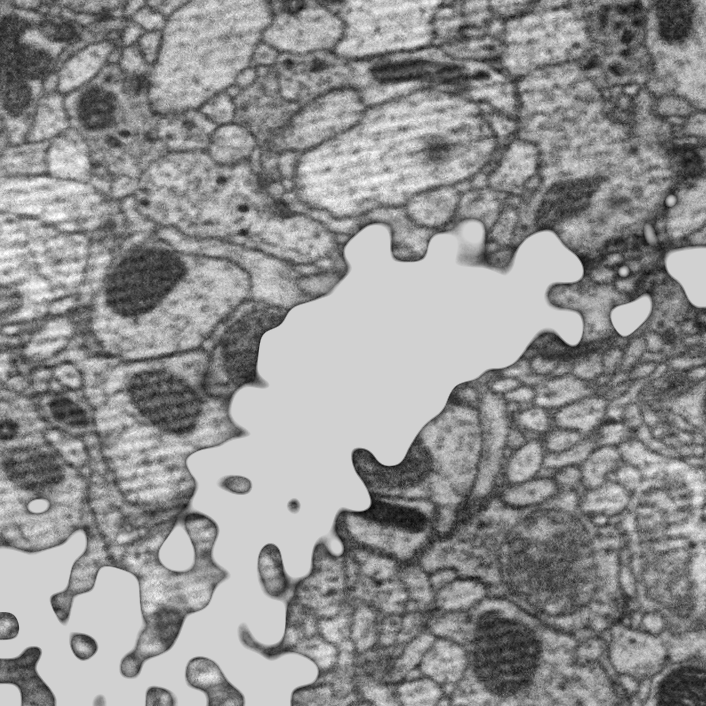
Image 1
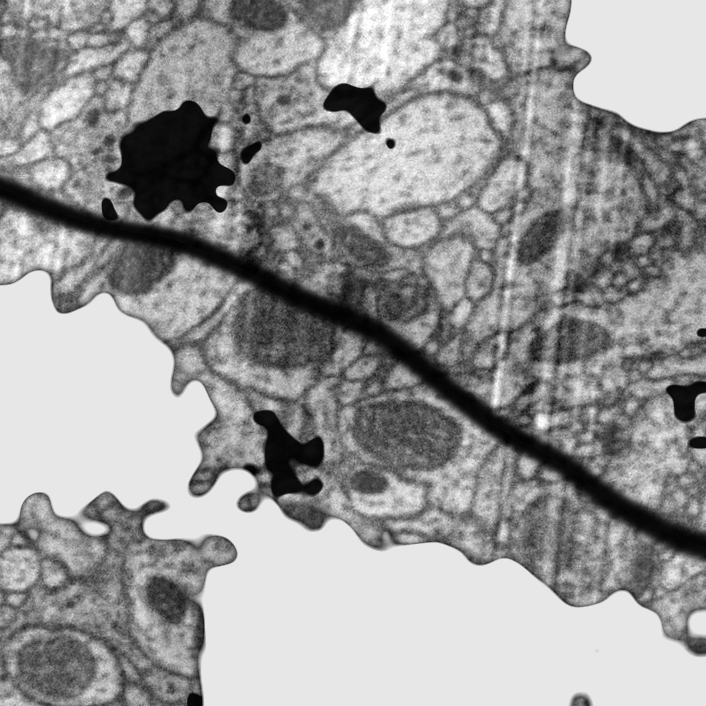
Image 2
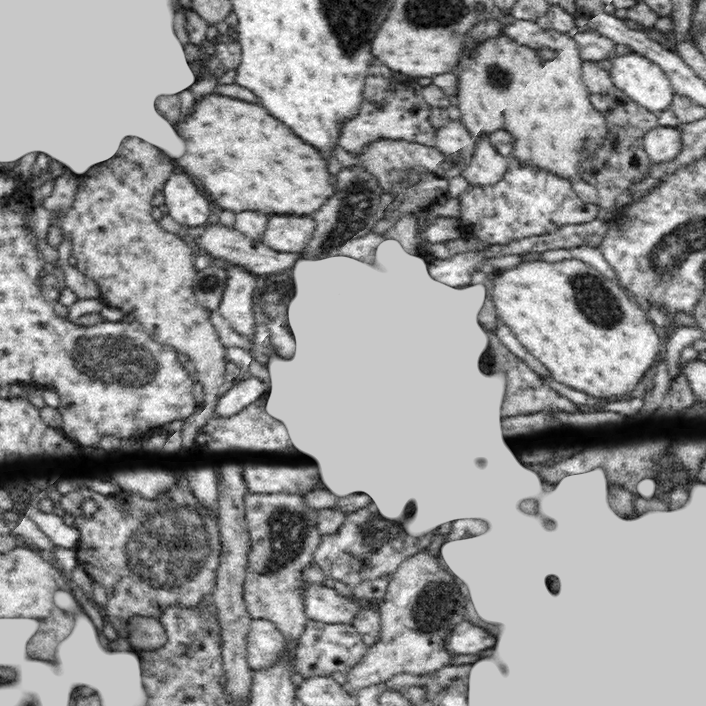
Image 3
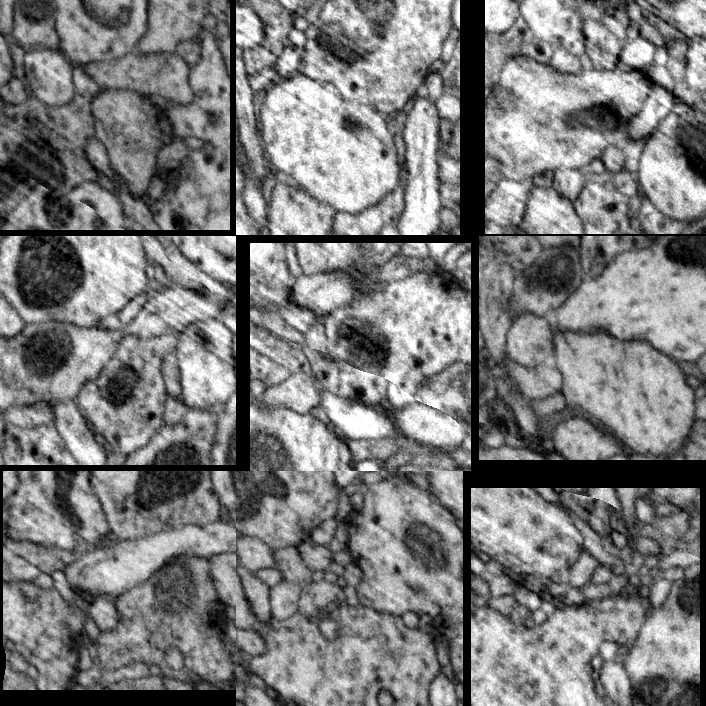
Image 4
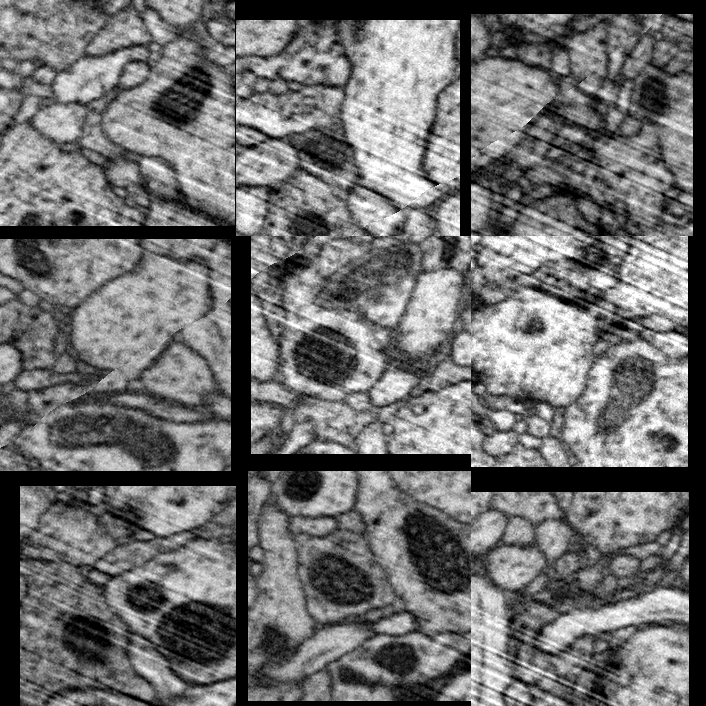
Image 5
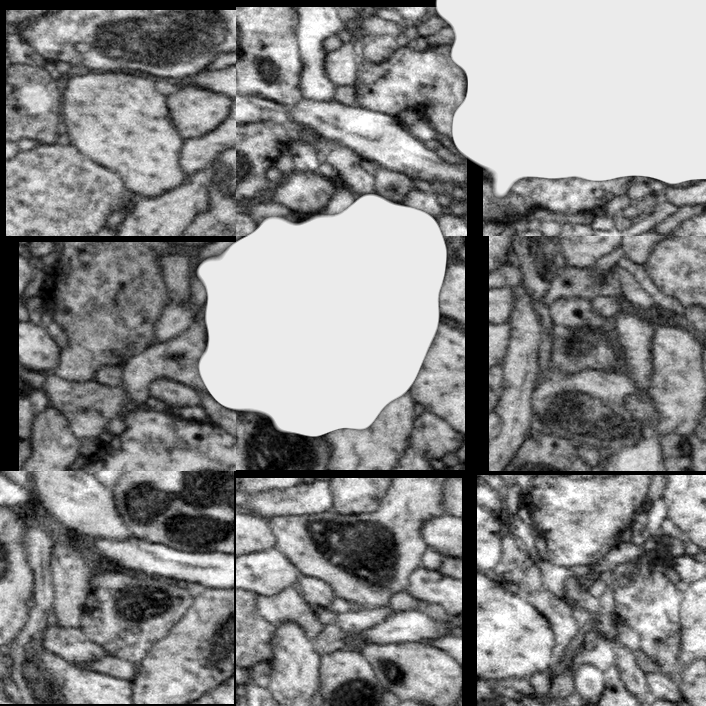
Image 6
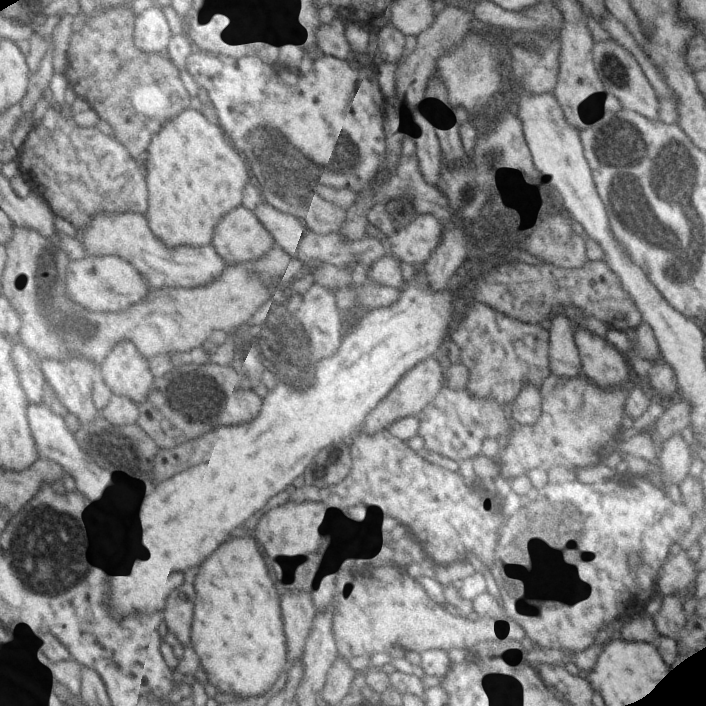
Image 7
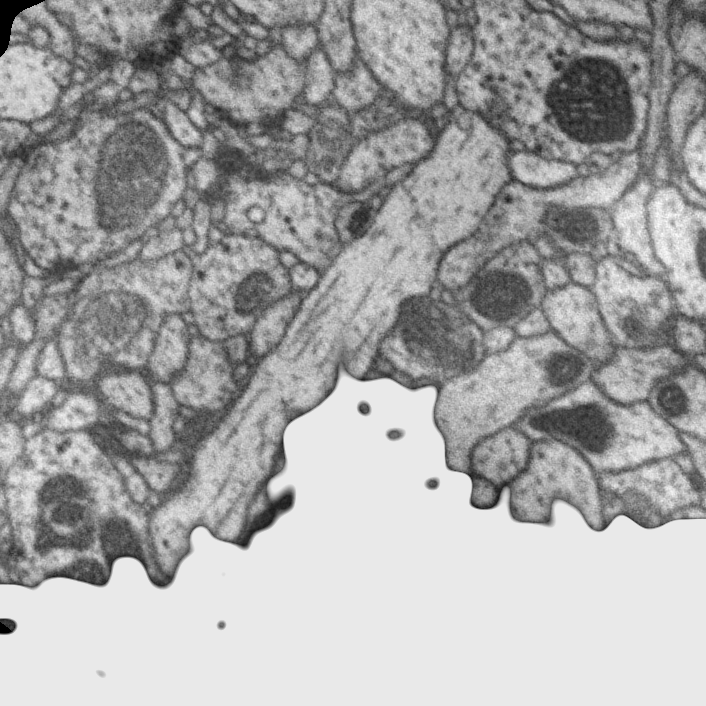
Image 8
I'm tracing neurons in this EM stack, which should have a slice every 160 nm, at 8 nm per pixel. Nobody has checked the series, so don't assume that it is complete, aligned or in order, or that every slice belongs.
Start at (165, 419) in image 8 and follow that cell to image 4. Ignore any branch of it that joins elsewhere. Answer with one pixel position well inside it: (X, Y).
(256, 554)

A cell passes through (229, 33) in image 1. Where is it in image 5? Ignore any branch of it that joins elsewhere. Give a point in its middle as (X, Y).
(184, 113)

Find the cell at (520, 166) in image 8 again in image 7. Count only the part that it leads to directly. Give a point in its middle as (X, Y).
(54, 440)

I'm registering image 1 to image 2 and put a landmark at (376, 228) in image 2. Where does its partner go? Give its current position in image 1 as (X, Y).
(386, 208)

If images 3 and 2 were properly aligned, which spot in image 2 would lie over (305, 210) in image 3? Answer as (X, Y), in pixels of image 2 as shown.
(377, 202)

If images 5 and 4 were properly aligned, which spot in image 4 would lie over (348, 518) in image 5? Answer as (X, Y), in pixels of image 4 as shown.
(186, 386)

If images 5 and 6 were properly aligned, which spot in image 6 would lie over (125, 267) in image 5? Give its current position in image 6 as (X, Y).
(114, 180)

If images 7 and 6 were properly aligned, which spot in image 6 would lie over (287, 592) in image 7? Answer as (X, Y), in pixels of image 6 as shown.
(508, 579)

